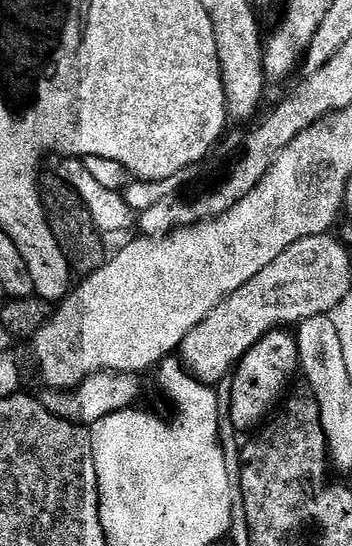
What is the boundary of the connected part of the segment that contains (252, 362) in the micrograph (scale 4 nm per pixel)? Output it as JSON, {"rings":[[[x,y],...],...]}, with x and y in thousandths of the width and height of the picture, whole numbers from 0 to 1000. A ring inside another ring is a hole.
{"rings":[[[787,603],[756,610],[756,617],[736,621],[688,652],[653,689],[659,733],[648,742],[642,738],[642,760],[645,766],[648,760],[659,766],[662,778],[682,789],[707,788],[705,791],[713,791],[719,786],[736,784],[776,758],[778,747],[798,736],[810,718],[821,714],[824,703],[818,705],[818,700],[838,687],[844,690],[855,678],[838,612],[827,604],[821,608],[807,604]],[[713,782],[727,784],[713,786]]]}

